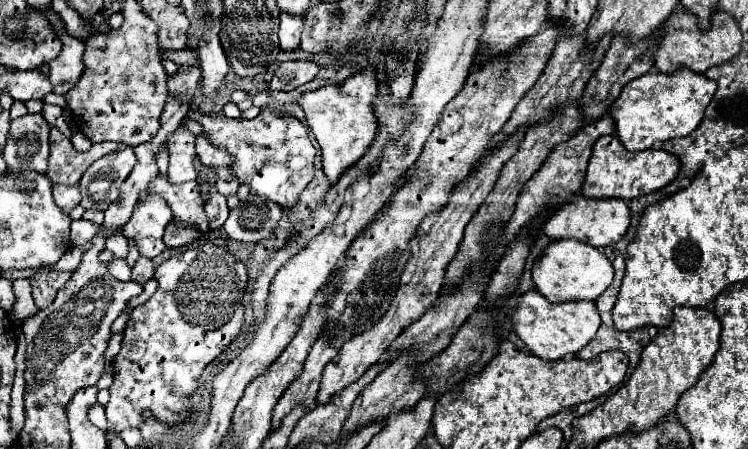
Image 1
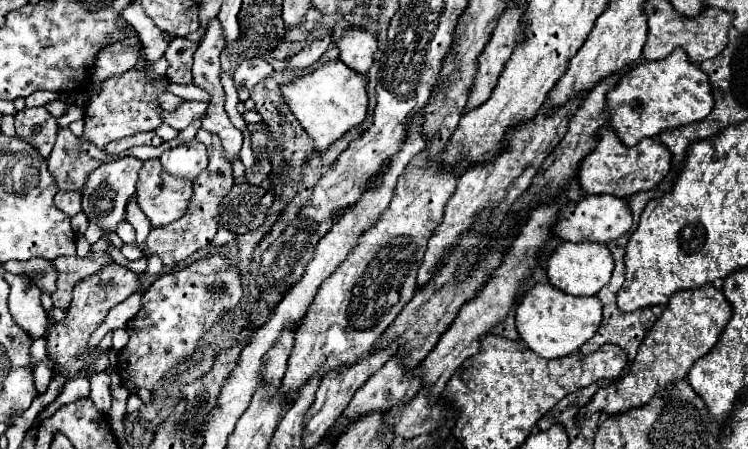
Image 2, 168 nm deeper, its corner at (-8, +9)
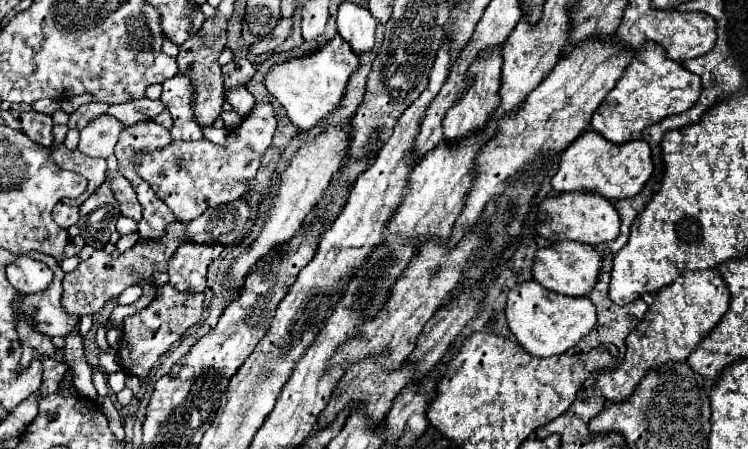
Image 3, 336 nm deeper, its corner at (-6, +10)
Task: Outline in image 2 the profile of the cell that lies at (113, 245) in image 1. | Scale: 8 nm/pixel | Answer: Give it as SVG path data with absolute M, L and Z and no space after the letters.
M121 221L119 225L117 225L117 231L115 231L121 239L123 239L123 243L133 243L135 241L135 229L131 227L131 223L127 223L127 221Z

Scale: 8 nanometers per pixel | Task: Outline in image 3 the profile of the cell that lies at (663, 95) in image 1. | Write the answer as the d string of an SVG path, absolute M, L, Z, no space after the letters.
M645 44L643 50L635 52L633 62L617 80L615 88L593 112L591 128L613 144L625 144L633 138L639 138L647 126L657 124L667 116L687 112L693 102L699 100L699 94L701 78L697 74L689 72L683 64L669 60L665 56L665 48L659 44Z

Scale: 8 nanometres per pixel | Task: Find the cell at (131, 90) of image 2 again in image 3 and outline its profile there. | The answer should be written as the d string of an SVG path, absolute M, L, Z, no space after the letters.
M101 114L93 118L83 130L79 140L79 150L85 156L93 158L109 158L113 156L113 148L119 140L119 134L125 130L125 124L119 122L111 114Z

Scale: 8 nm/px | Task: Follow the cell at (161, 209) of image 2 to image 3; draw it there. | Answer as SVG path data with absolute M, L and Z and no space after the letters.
M257 102L243 122L229 130L225 148L205 138L197 142L171 142L163 150L135 156L139 176L149 182L151 190L169 206L177 220L191 222L211 206L241 198L253 186L261 158L271 146L275 126L277 120L271 104Z

